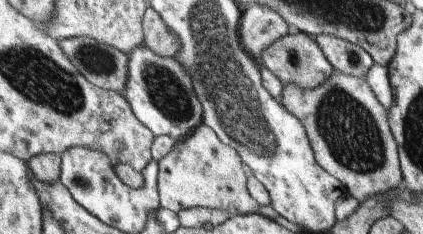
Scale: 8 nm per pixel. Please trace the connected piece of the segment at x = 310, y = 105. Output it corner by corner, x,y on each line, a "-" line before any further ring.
333,70
316,88
303,89
288,82
282,85
280,103
300,121
316,164
334,177
341,184
343,192
354,197
358,203
372,195
396,190
402,183
397,148
387,125
387,111
378,103
364,77
358,78

